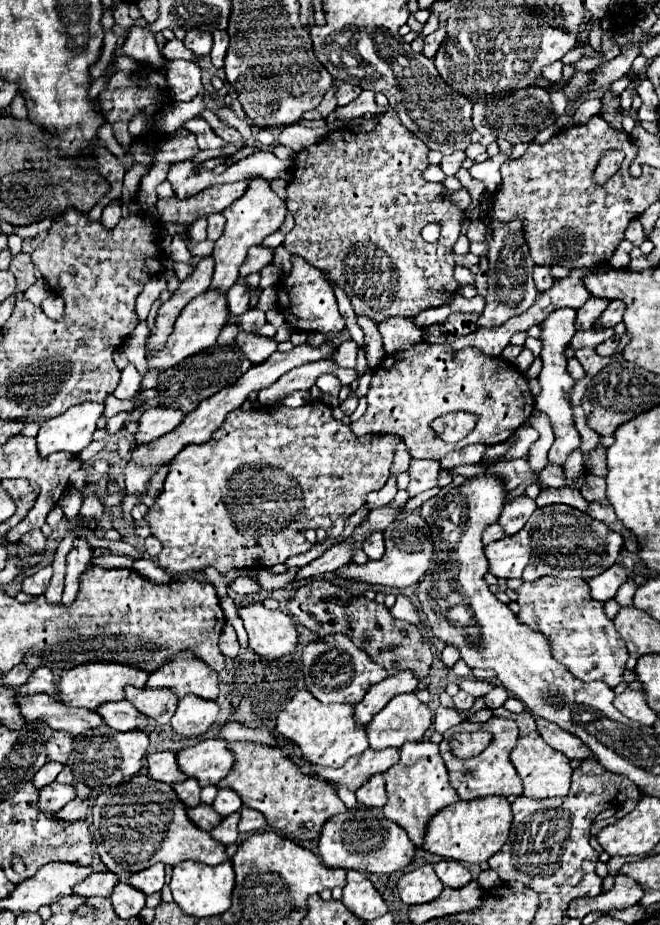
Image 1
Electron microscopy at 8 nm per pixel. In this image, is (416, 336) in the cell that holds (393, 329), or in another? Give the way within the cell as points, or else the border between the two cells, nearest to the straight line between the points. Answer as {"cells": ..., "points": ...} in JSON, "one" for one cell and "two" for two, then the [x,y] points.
{"cells":"one","points":[[404,330]]}

